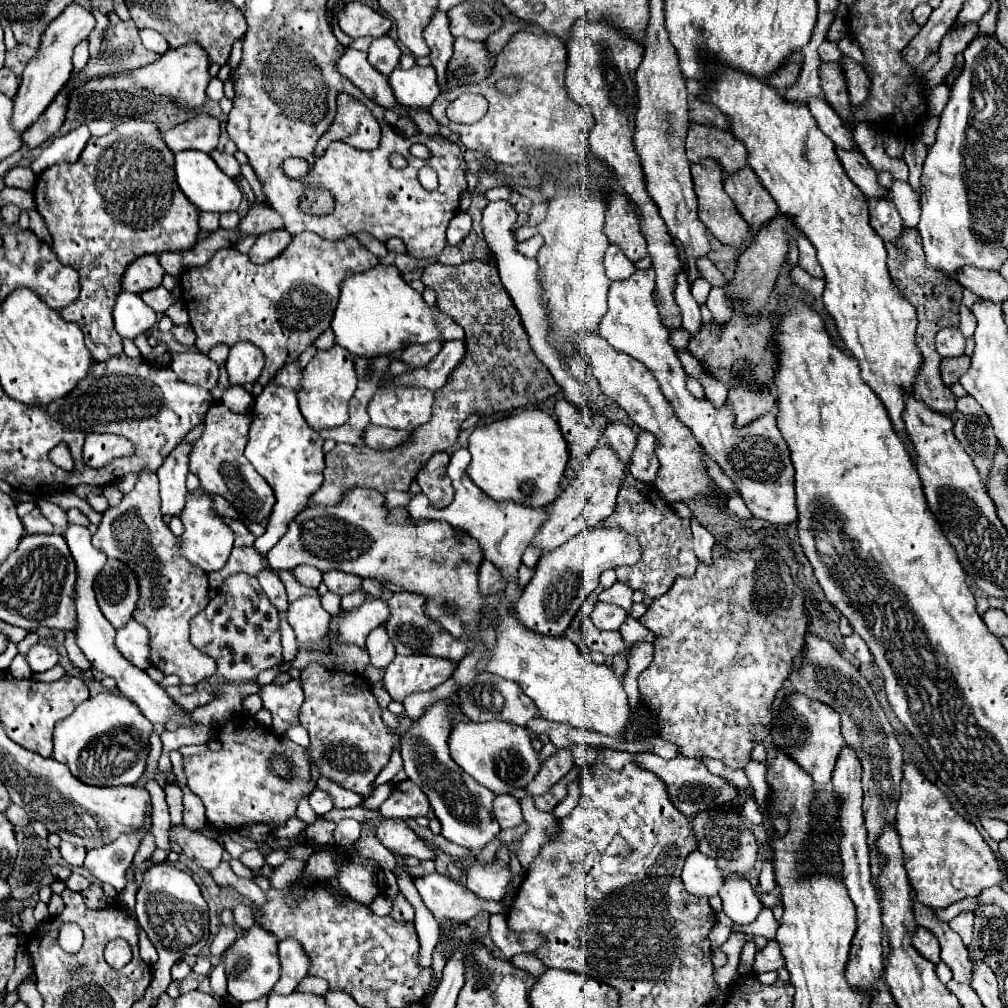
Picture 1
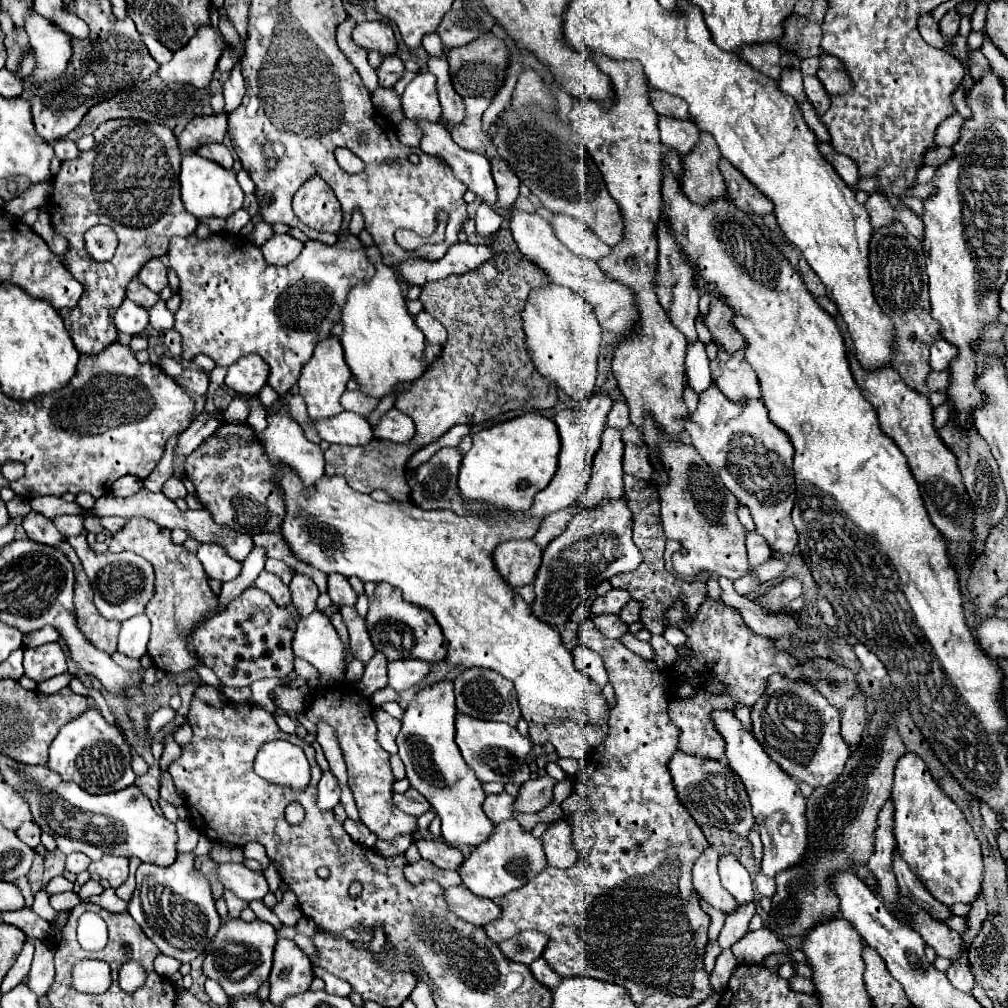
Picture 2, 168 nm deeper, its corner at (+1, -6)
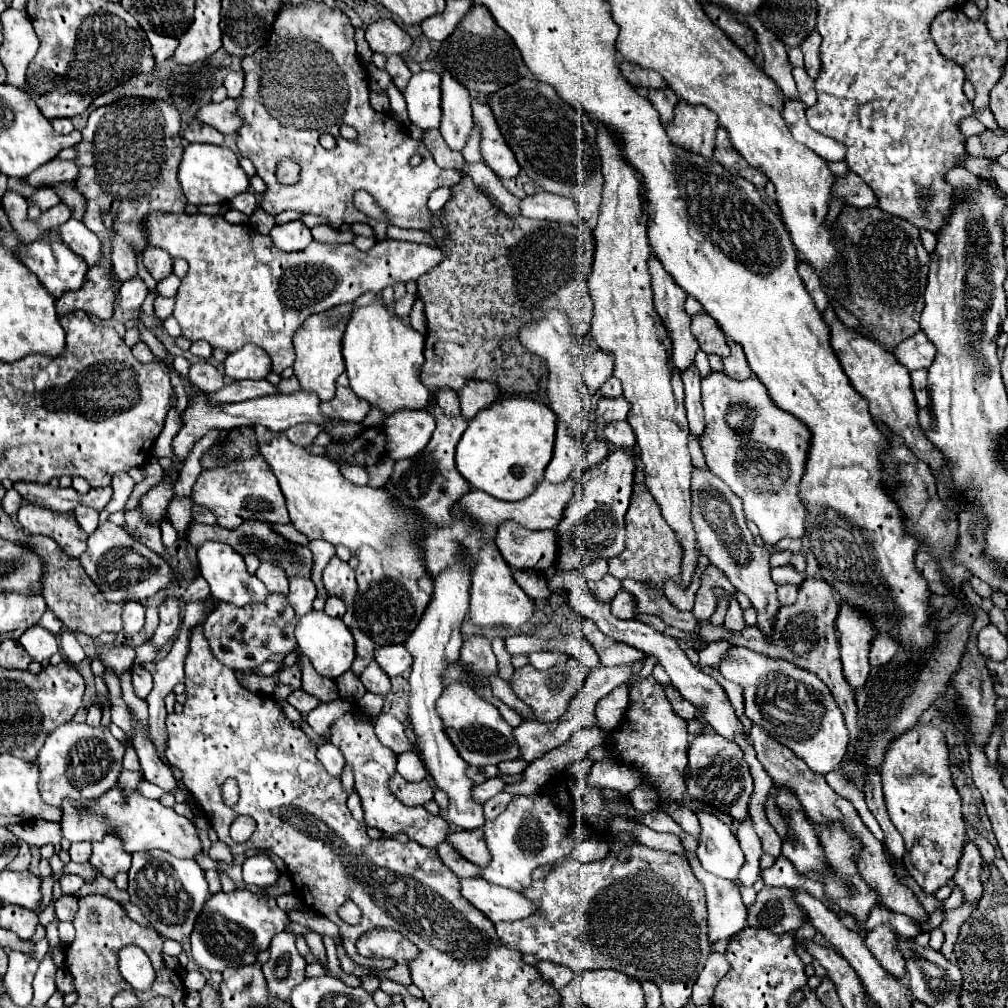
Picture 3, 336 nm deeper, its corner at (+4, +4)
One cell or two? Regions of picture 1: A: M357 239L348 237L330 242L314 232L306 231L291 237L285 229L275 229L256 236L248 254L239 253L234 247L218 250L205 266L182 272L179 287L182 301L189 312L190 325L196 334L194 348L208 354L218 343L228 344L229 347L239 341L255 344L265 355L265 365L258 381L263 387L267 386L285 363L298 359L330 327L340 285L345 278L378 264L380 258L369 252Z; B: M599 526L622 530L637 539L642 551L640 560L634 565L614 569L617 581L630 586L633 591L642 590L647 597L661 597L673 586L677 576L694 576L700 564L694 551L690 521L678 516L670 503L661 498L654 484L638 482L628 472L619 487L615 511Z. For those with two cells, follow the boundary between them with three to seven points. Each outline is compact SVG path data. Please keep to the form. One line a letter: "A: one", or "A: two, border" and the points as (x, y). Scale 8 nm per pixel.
A: two, border (292, 237), (289, 243), (275, 257), (264, 263), (254, 263), (248, 258), (248, 254)
B: one

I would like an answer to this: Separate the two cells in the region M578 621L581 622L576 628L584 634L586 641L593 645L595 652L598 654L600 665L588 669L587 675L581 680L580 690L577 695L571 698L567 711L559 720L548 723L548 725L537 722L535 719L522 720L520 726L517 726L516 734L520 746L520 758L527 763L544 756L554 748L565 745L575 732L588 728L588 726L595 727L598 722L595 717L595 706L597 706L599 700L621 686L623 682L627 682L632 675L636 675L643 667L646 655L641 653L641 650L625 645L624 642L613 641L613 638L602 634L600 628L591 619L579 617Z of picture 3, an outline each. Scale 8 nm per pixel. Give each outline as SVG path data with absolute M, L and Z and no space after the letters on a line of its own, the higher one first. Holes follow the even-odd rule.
M579 617L578 621L581 622L576 628L584 634L586 641L593 645L595 652L598 654L600 666L628 666L634 662L644 660L646 655L641 653L641 650L625 645L624 642L613 641L613 638L602 634L600 628L591 619Z
M644 660L634 662L628 666L605 667L598 666L596 668L588 669L587 675L582 679L582 686L577 695L572 697L569 702L569 707L563 717L559 720L548 723L548 725L532 720L522 720L520 726L517 726L516 734L518 745L520 746L520 758L527 763L530 763L540 756L544 756L547 752L559 748L559 746L568 743L568 740L583 728L595 727L596 709L599 700L607 696L612 690L621 686L623 682L627 682L632 675L636 675L643 667Z

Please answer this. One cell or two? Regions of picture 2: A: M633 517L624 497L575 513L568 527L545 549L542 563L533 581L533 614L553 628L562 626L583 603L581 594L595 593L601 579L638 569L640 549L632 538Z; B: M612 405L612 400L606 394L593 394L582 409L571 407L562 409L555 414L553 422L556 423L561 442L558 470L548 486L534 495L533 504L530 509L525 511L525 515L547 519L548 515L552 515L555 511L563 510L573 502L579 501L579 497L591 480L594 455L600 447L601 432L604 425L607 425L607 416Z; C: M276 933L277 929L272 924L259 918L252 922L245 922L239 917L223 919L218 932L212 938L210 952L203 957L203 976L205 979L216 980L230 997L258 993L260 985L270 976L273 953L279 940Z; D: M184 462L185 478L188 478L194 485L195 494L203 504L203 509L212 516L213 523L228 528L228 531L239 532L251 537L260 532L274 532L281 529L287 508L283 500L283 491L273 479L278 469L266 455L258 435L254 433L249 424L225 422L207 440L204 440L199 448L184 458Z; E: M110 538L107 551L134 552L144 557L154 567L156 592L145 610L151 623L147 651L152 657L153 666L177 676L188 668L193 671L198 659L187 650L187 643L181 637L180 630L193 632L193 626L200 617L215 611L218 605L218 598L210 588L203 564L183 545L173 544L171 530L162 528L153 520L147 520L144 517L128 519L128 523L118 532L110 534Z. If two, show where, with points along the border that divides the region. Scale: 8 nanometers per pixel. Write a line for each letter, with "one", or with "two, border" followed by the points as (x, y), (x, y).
A: one
B: one
C: one
D: one
E: one

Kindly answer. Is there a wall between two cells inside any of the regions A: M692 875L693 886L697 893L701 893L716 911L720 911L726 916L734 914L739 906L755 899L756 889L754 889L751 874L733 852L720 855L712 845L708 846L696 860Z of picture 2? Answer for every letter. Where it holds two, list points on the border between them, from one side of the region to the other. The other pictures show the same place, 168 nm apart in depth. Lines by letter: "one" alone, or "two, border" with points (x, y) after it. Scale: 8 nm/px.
A: two, border (721, 855), (716, 864), (716, 874), (721, 885), (739, 905)

